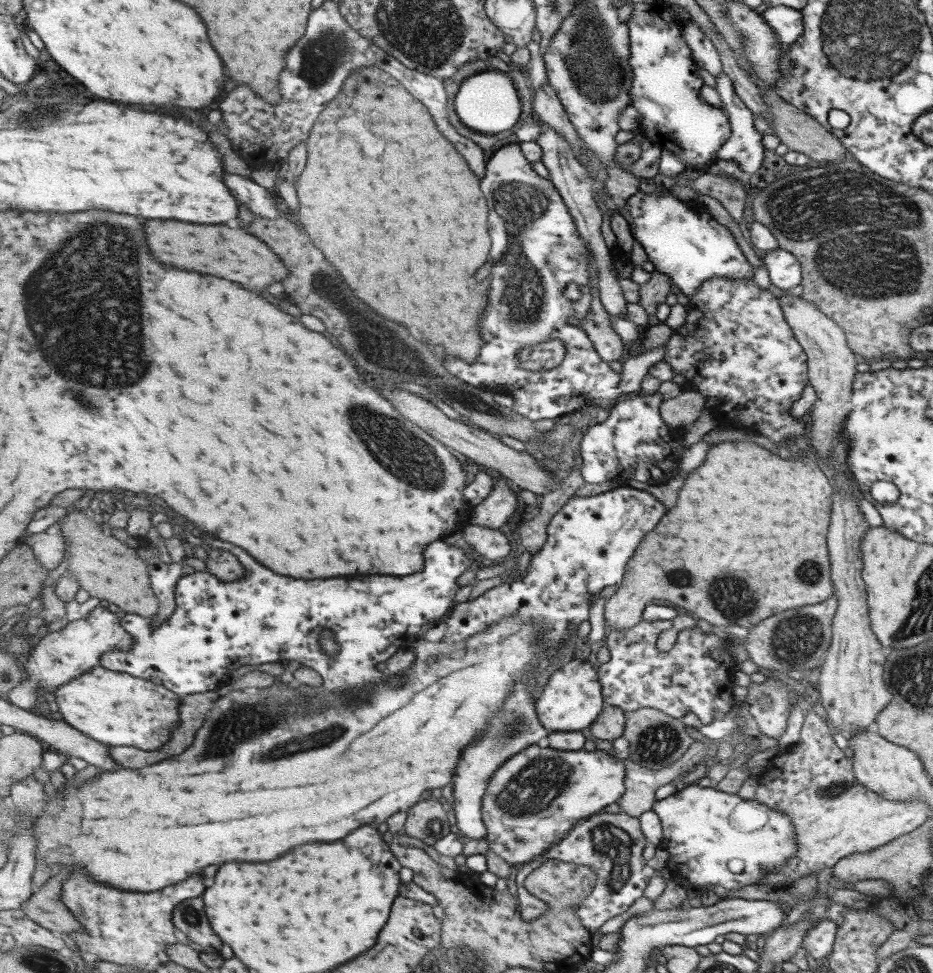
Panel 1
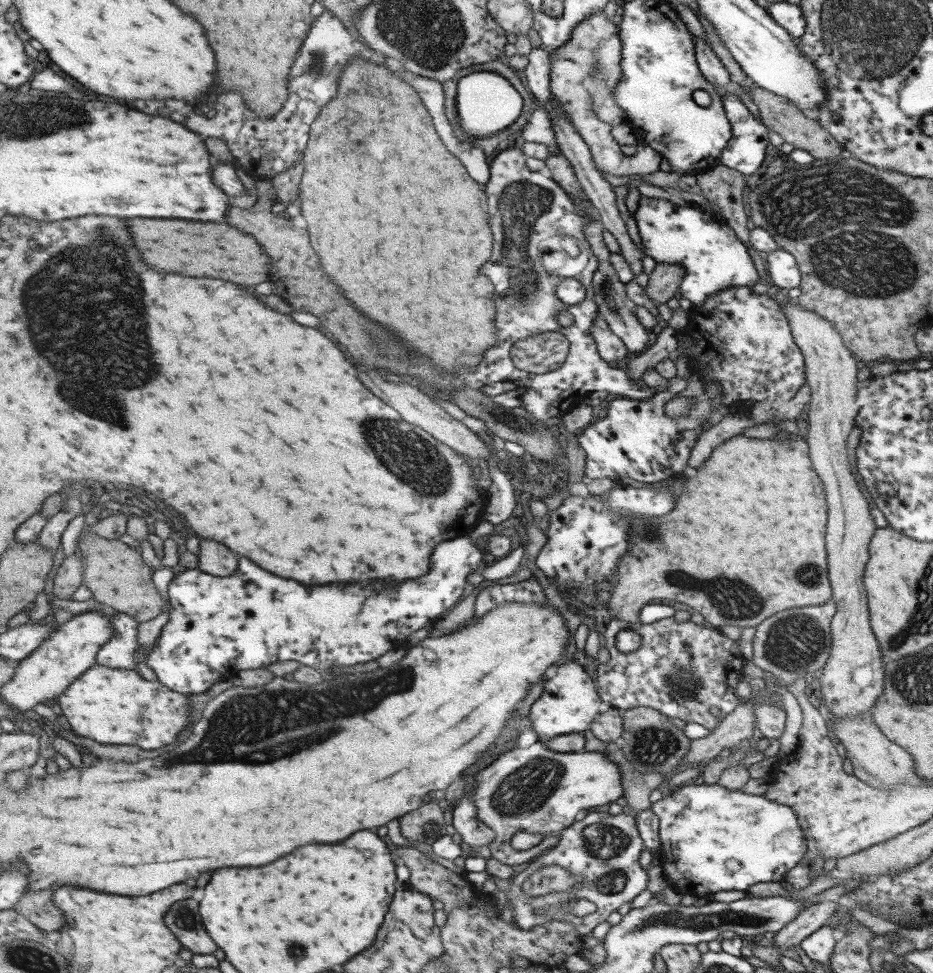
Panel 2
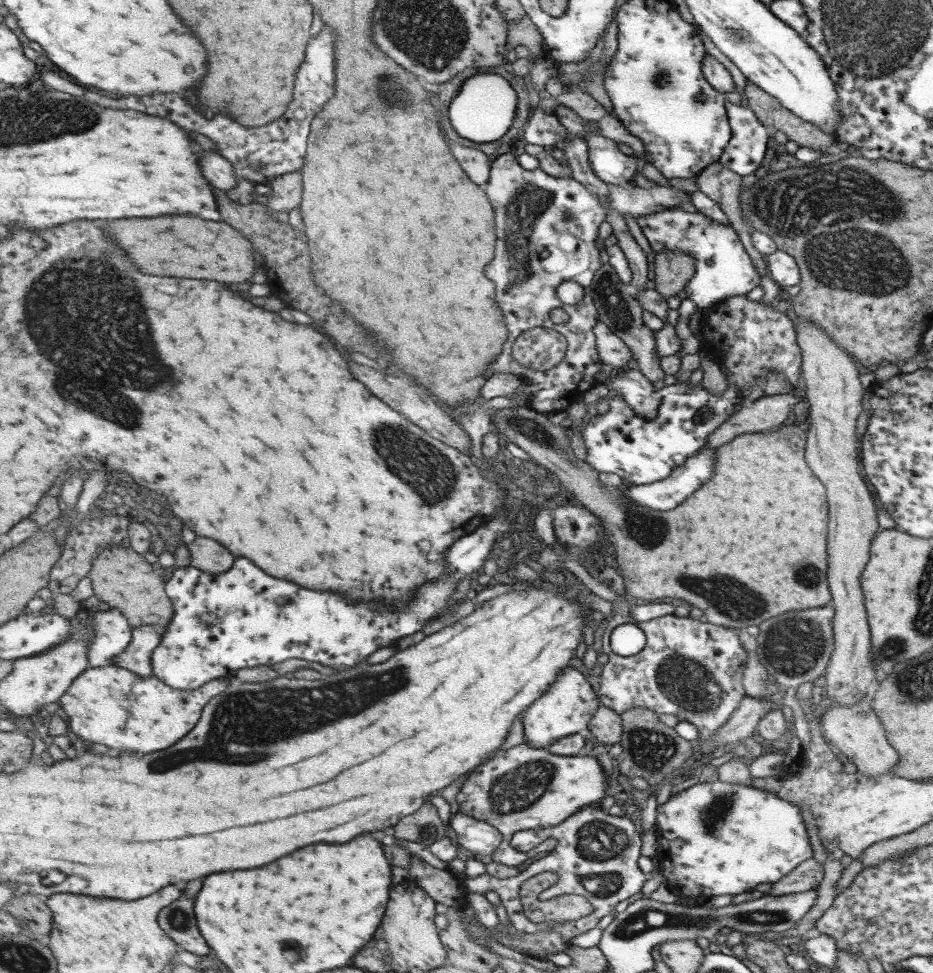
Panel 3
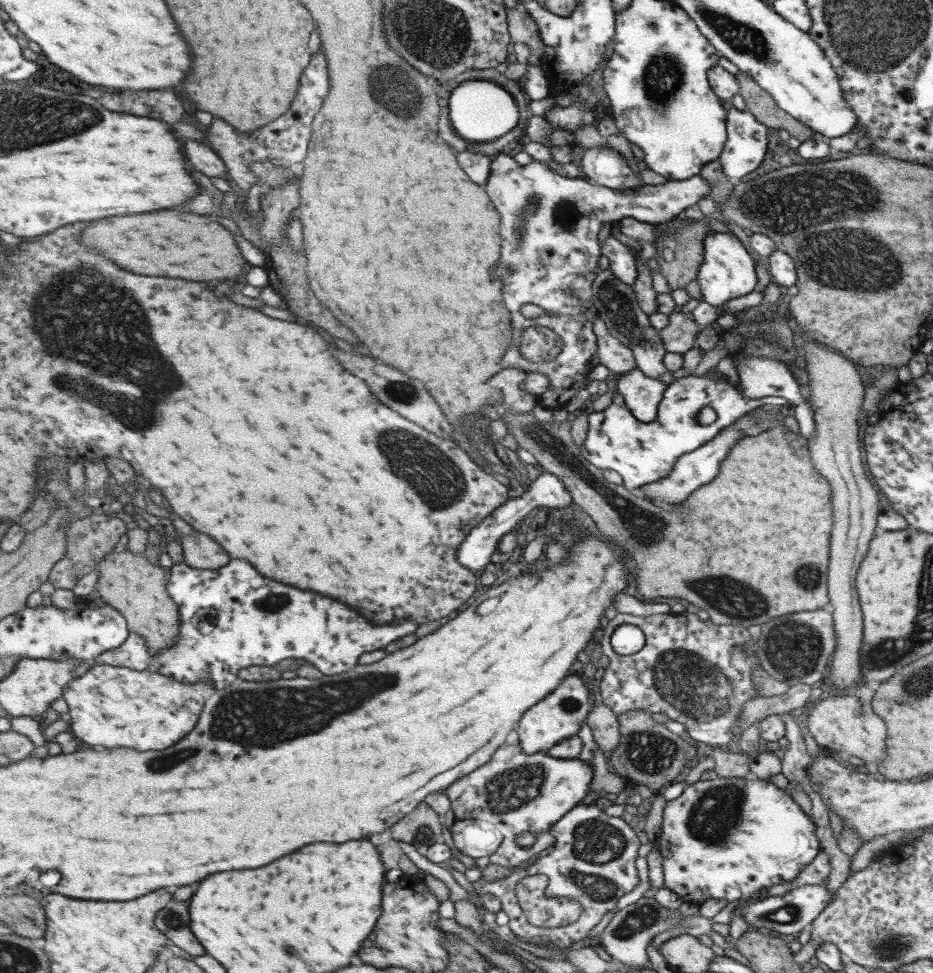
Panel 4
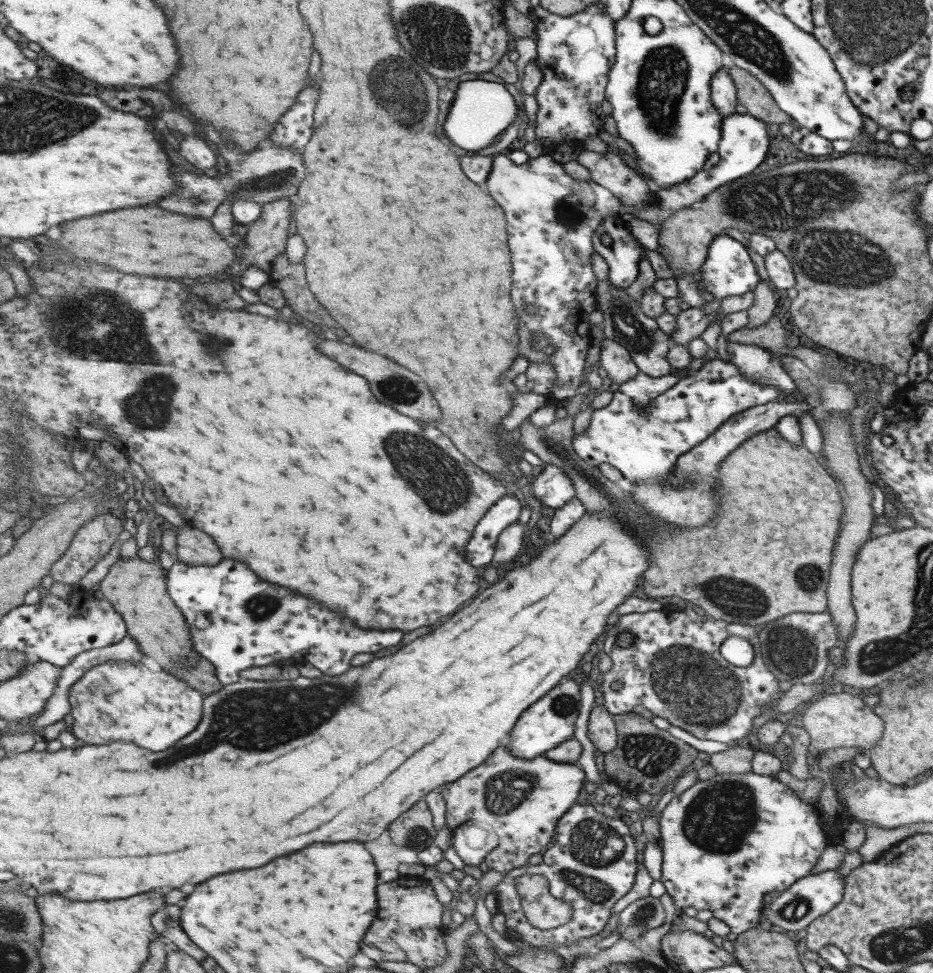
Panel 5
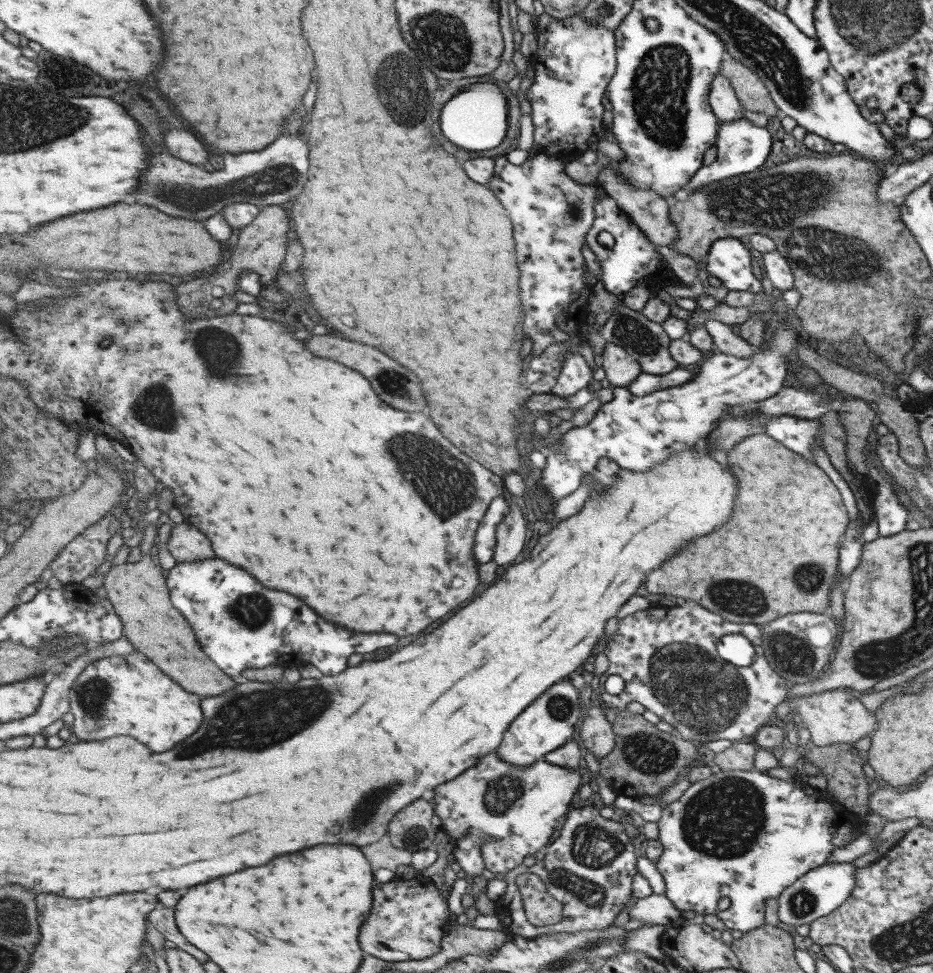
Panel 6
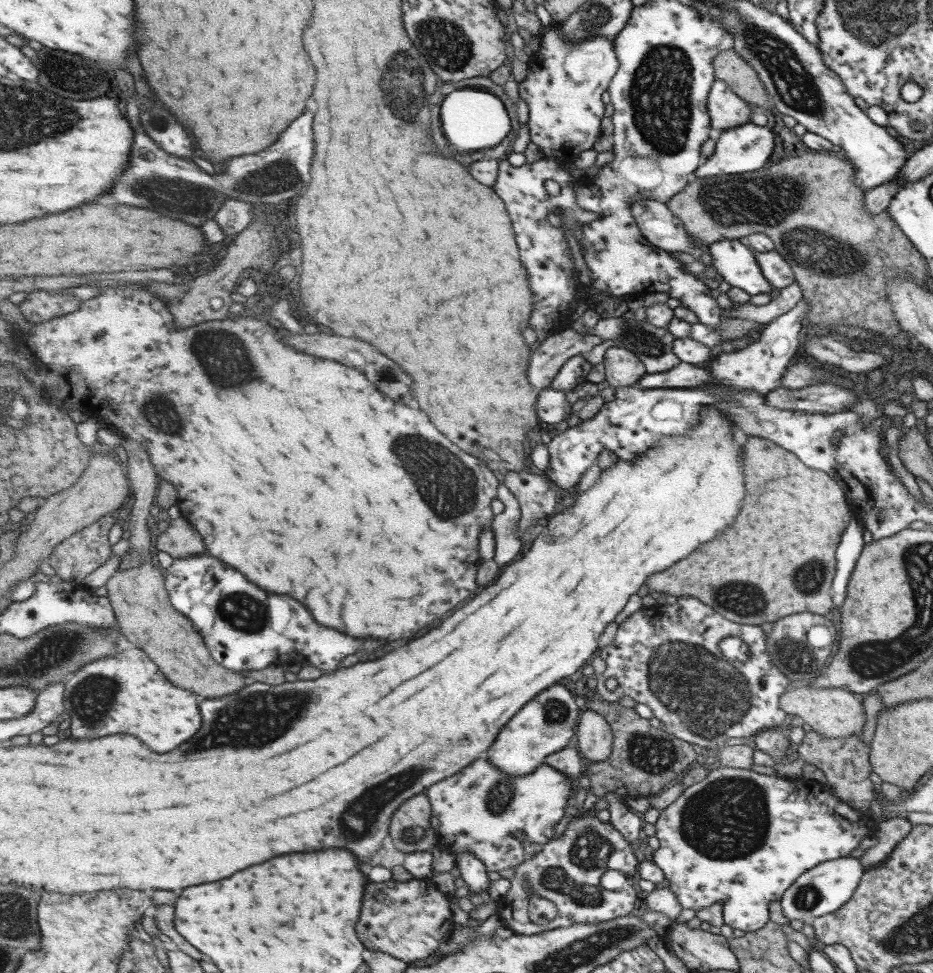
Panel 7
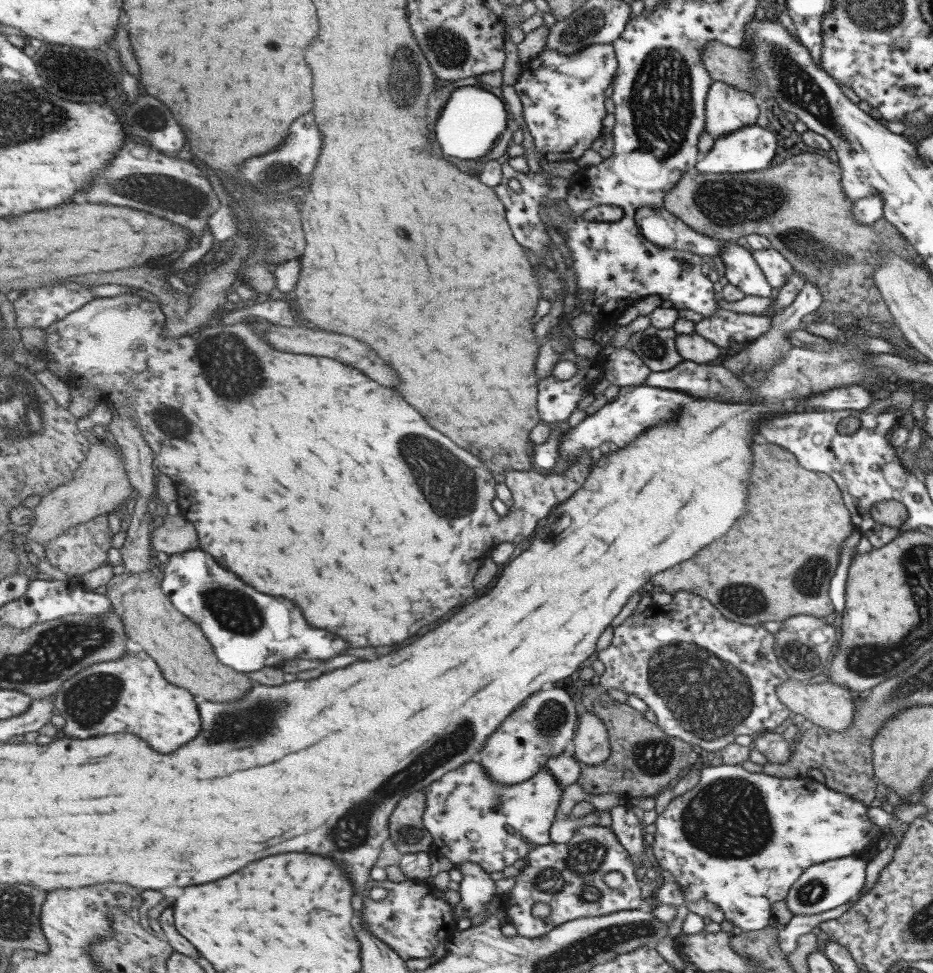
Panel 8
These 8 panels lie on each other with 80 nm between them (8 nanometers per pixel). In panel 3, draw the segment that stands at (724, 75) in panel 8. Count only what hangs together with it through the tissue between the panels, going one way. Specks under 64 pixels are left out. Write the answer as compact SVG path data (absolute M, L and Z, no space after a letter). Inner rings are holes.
M745 79L745 84L744 95L748 100L749 110L754 112L760 123L770 129L770 132L779 130L798 146L820 150L824 154L834 150L835 138L832 134L823 132L813 123L791 113L775 97L771 97L749 80Z

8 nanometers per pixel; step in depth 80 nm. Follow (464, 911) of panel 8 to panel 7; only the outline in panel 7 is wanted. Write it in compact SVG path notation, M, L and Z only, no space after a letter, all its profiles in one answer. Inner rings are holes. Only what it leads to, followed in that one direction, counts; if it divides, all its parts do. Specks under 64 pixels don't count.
M472 852L459 853L455 858L456 865L460 869L461 883L464 883L473 895L488 892L489 876L487 876L487 867L480 858L477 858Z

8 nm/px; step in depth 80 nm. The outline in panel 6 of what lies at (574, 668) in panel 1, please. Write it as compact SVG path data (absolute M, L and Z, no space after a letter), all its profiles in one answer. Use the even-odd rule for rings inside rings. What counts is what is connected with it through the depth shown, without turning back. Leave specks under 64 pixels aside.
M561 681L547 689L512 722L496 752L507 762L520 767L528 767L537 761L543 761L549 753L576 739L579 716L581 716L579 689L575 688L571 681Z

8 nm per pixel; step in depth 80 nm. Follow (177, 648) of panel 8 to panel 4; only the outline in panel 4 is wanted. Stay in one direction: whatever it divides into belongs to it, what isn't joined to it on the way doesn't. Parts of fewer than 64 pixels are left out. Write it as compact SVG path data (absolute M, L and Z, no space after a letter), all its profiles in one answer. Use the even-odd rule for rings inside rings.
M126 549L112 553L98 565L98 594L102 600L114 606L127 619L131 631L142 634L148 640L153 656L159 651L176 645L181 630L180 606L168 593L169 569L151 564L145 555Z

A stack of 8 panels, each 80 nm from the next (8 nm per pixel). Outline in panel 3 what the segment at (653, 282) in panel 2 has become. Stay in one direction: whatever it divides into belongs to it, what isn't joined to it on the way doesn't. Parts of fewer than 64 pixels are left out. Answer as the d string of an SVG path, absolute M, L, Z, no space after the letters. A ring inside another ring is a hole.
M665 250L656 253L653 262L655 289L671 298L690 283L696 273L696 258L686 252Z

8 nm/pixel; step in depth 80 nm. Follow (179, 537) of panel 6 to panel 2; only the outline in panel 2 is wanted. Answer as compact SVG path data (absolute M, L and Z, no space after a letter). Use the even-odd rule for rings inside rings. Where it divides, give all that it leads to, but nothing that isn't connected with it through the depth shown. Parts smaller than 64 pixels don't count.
M205 540L203 544L200 542L197 557L199 569L221 578L235 574L239 568L239 556L215 540Z

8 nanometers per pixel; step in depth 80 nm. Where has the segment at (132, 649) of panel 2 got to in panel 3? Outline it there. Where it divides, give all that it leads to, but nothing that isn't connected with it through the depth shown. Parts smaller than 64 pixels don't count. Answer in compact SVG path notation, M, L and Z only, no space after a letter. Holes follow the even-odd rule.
M121 609L95 612L94 639L90 642L91 668L116 664L116 656L123 654L132 641L133 626Z

